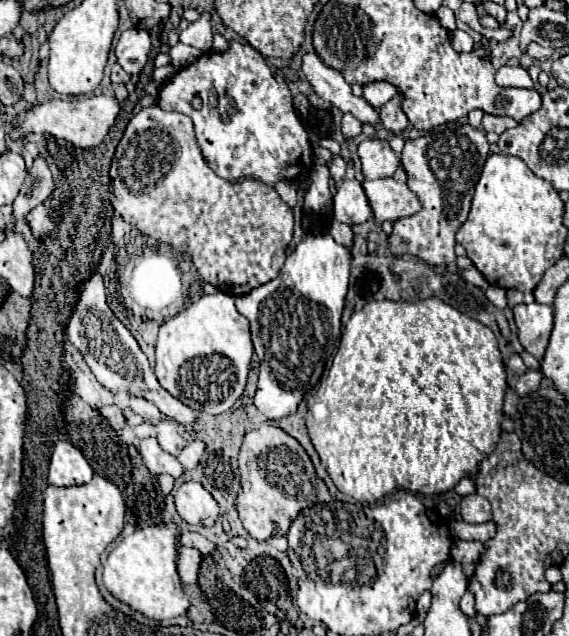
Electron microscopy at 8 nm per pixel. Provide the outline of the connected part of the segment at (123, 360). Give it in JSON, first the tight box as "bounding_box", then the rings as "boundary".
{"bounding_box":[64,270,196,430],"boundary":[[[94,270],[90,274],[90,278],[76,284],[74,290],[78,294],[78,300],[76,300],[76,304],[72,308],[70,318],[68,318],[64,336],[82,354],[84,362],[90,366],[90,370],[98,378],[98,382],[102,386],[106,386],[110,392],[126,392],[130,396],[138,396],[138,398],[144,398],[144,400],[156,404],[156,408],[164,416],[176,420],[178,424],[182,424],[188,430],[192,430],[194,420],[196,420],[196,412],[190,410],[188,406],[184,406],[180,400],[172,398],[172,394],[168,394],[158,384],[156,374],[150,368],[148,358],[140,350],[136,338],[130,334],[130,330],[108,308],[102,274],[98,270]]]}

